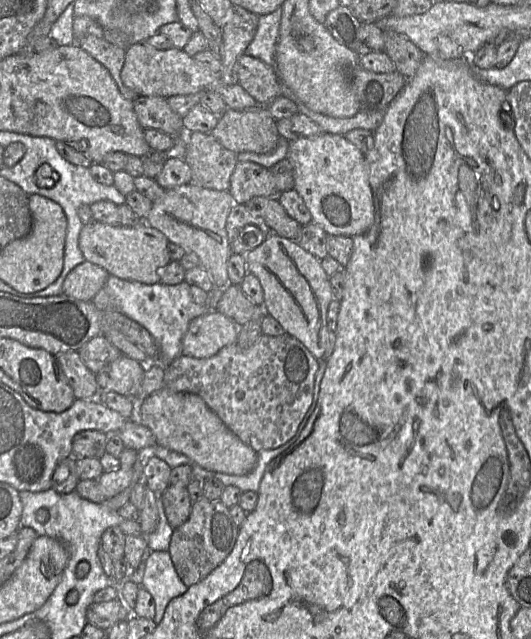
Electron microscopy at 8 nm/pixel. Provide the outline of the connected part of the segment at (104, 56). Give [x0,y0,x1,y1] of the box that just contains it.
[78,34,139,101]

